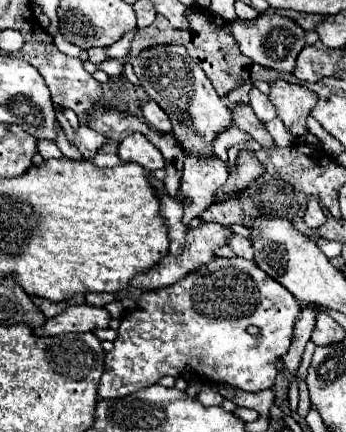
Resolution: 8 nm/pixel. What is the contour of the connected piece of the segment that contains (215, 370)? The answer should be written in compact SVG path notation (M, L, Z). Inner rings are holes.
M216 257L202 269L188 273L182 281L140 295L136 307L120 321L114 349L104 357L104 373L98 385L98 397L126 397L138 389L154 385L164 375L178 377L186 369L206 375L214 383L226 383L248 393L270 389L276 379L276 361L286 355L292 343L294 321L298 315L300 305L294 295L266 275L254 261L246 261L242 257ZM248 327L258 327L260 333L250 335Z

